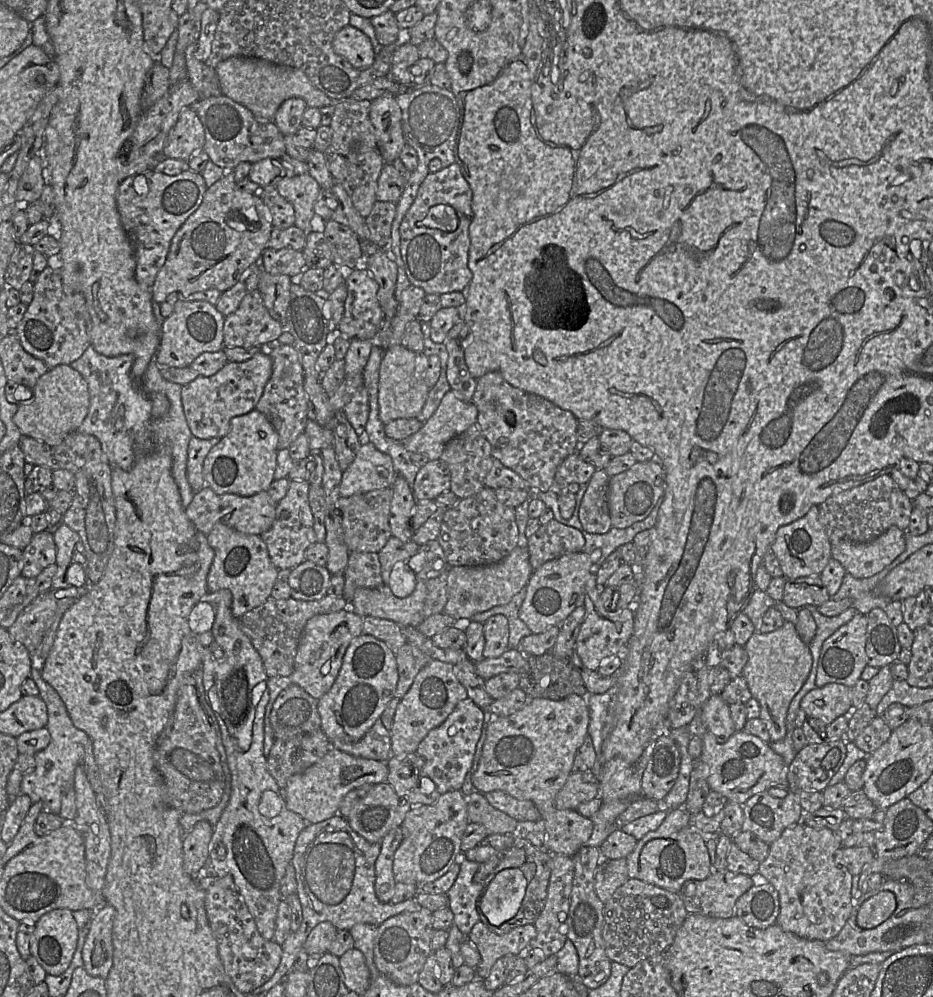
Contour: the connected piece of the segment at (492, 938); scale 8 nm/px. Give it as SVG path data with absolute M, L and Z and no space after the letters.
M478 921L467 935L481 956L481 961L475 969L476 974L485 979L499 958L509 954L522 955L535 937L534 924L519 926L508 933L499 935L491 931L482 921Z

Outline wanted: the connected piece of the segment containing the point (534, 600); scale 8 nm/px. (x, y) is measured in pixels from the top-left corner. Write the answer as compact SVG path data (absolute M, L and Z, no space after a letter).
M601 549L591 553L584 551L568 553L550 560L534 570L526 586L525 599L519 610L520 619L534 634L543 633L561 622L579 605L584 604L585 584L596 568Z

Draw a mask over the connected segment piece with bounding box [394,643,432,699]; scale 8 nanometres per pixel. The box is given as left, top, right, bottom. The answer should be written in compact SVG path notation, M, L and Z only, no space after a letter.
M409 643L400 648L396 654L398 682L394 692L395 698L401 699L407 693L416 675L431 660L431 657Z

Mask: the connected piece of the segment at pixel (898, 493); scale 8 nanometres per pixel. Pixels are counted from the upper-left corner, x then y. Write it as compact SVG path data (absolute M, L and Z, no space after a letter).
M889 474L830 496L818 505L819 521L825 527L831 545L867 543L896 526L907 531L913 502L901 491Z

